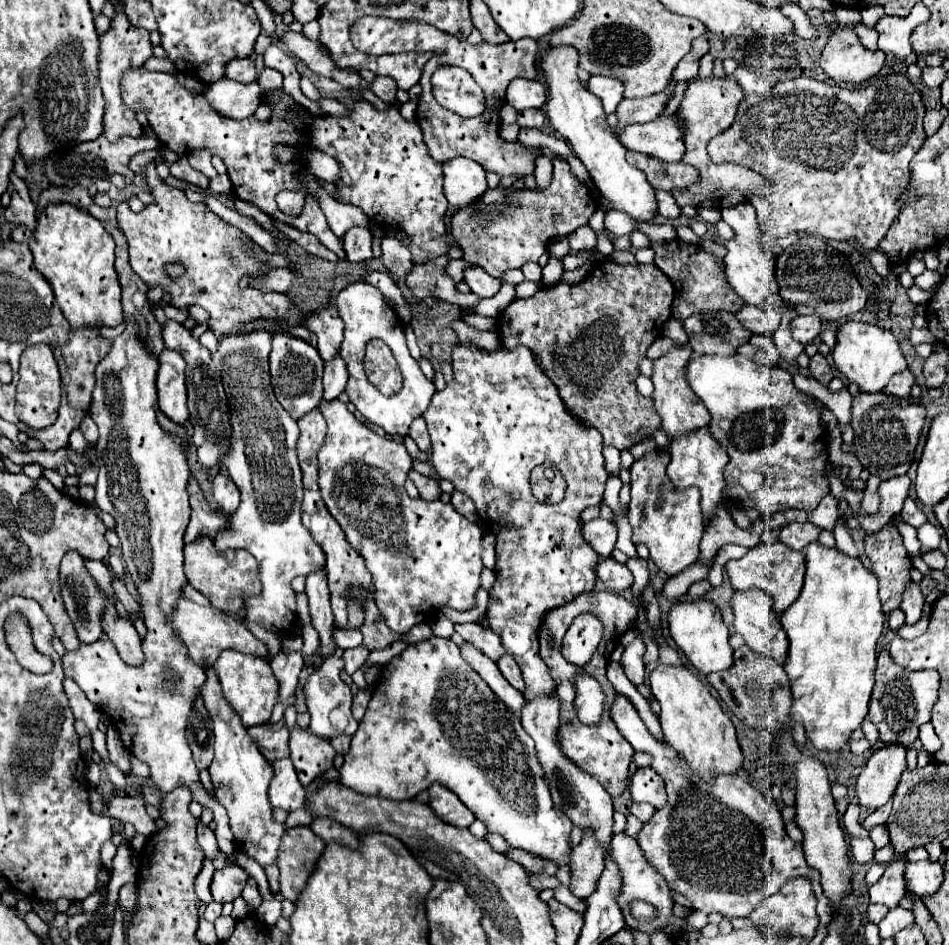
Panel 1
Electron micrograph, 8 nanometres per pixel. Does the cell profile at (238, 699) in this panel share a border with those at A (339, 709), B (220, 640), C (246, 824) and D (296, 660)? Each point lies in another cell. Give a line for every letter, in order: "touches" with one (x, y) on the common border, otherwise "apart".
A: apart
B: touches (238, 651)
C: touches (225, 699)
D: touches (276, 680)

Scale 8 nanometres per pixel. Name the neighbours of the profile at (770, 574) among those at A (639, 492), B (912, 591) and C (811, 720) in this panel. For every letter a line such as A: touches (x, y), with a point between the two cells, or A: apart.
A: apart
B: apart
C: touches (802, 585)

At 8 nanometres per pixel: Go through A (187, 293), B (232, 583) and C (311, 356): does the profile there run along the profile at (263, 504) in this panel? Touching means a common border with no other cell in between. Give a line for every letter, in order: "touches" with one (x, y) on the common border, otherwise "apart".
A: touches (228, 334)
B: touches (257, 571)
C: touches (272, 385)

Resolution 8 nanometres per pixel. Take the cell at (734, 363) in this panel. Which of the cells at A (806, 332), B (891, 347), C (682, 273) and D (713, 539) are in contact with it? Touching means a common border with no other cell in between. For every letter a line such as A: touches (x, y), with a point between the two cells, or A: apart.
A: apart
B: apart
C: apart
D: touches (785, 510)

